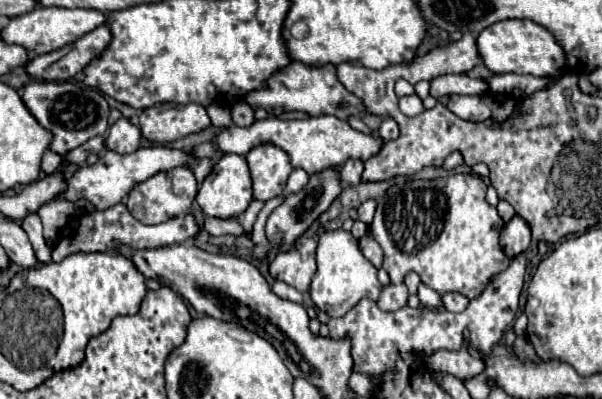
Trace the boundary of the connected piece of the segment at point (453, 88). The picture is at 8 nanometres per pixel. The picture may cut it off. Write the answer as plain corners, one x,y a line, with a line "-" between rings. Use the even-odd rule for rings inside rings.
440,75
430,81
430,95
482,95
488,89
488,83
482,79
470,79
468,75

